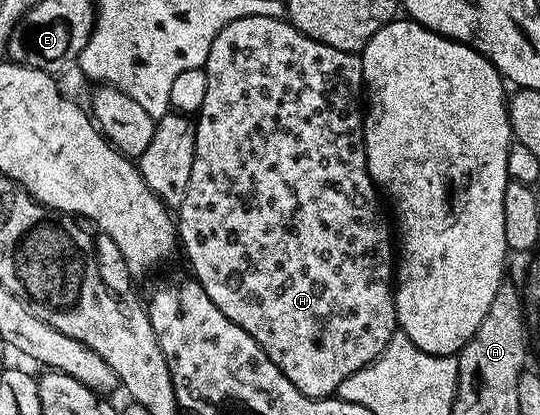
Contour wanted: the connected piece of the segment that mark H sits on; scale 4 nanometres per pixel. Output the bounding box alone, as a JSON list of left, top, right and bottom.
[175,16,399,398]

